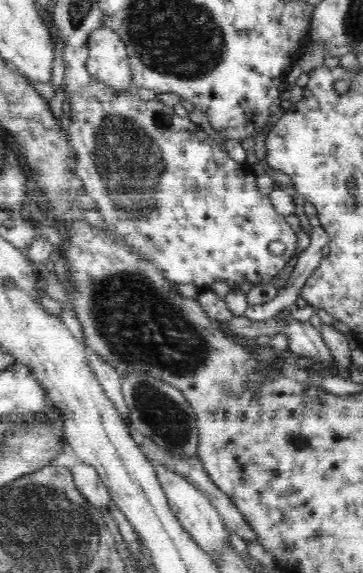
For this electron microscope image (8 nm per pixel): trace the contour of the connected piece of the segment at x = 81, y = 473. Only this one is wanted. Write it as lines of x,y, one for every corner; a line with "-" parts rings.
75,462
69,465
69,469
72,471
76,489
95,508
98,508
100,511
103,508
109,509
109,504
111,504
112,500
111,495
95,468
89,464

